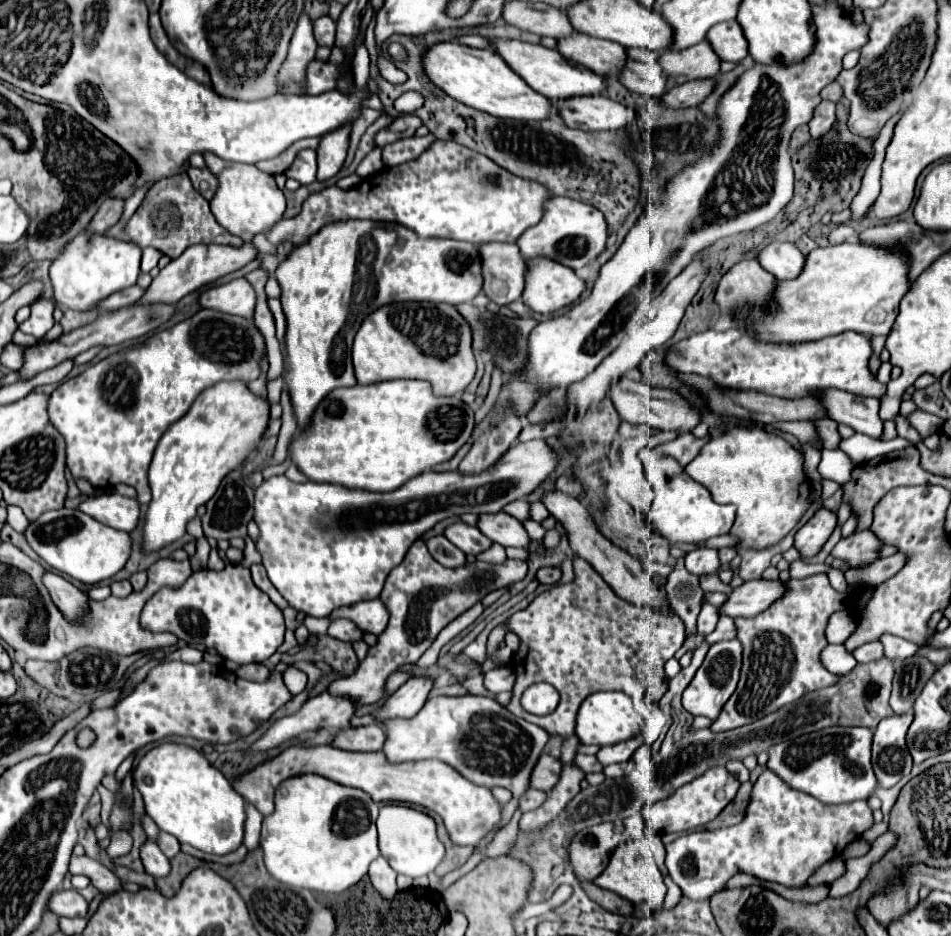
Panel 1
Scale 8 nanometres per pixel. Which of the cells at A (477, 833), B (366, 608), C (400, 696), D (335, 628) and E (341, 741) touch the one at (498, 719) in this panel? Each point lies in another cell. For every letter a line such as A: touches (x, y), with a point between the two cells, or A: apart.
A: touches (430, 758)
B: apart
C: touches (407, 717)
D: apart
E: touches (384, 738)

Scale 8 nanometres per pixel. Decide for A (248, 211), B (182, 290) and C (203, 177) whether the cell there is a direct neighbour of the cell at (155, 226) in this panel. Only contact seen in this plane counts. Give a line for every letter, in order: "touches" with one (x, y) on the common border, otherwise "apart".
A: touches (222, 225)
B: touches (208, 243)
C: touches (194, 186)

